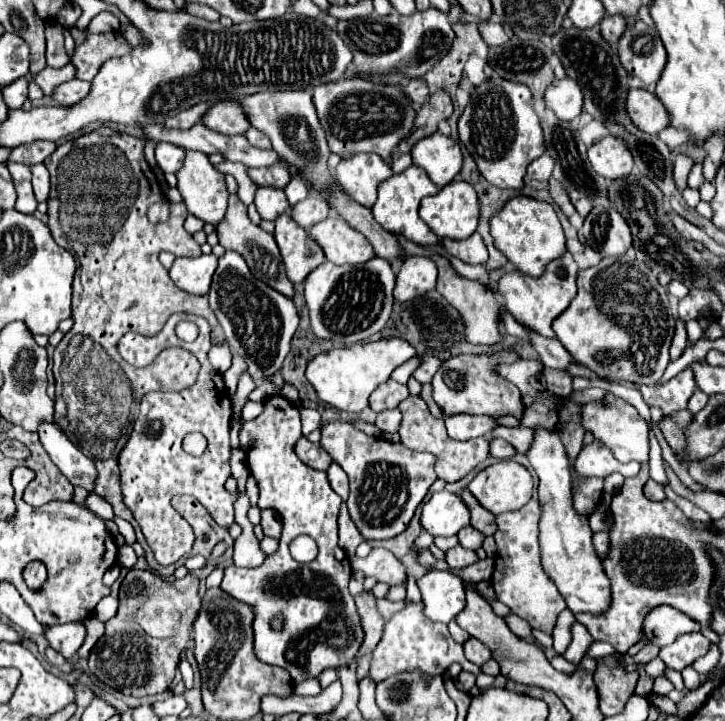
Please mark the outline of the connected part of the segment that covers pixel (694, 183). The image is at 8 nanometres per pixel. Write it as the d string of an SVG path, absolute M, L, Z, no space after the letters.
M696 162L690 170L690 176L688 176L688 186L692 188L700 188L700 184L704 182L704 176L702 176L702 164Z

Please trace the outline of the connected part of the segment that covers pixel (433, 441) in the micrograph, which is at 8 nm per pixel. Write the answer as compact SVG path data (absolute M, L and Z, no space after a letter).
M408 396L406 400L402 400L398 404L398 410L402 412L402 426L400 426L400 432L398 432L400 438L402 438L402 444L406 448L412 448L412 450L434 454L438 458L438 462L434 464L434 470L436 470L438 478L442 478L446 482L456 482L488 458L490 452L488 452L488 440L486 438L472 438L472 440L466 440L466 442L452 440L446 434L444 420L434 418L430 414L426 402L420 396Z

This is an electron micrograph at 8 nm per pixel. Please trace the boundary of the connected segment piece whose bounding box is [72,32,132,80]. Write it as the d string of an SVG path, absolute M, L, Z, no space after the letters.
M120 32L106 34L88 34L88 38L76 48L72 56L72 64L76 66L78 80L92 80L98 74L98 68L114 58L130 54L132 46Z

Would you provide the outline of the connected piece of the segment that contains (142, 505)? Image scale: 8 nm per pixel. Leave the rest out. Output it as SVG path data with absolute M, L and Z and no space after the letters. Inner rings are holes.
M174 314L166 322L162 332L156 334L154 338L146 338L132 332L124 334L118 342L118 352L128 364L144 368L150 362L154 362L160 350L168 346L180 346L192 352L202 366L200 376L196 384L192 384L190 388L178 394L168 394L168 392L144 394L140 400L140 414L136 418L134 432L130 434L118 458L124 502L134 512L134 518L140 524L142 534L154 552L154 558L162 566L170 566L178 562L182 556L186 556L192 550L192 544L194 544L194 530L190 530L190 524L184 524L184 518L172 508L170 504L172 496L190 494L198 498L198 502L212 514L212 518L222 528L228 528L234 522L234 502L238 500L238 494L228 494L224 488L224 482L230 476L228 430L230 430L230 418L232 418L232 402L230 402L230 396L228 396L228 390L224 386L220 372L216 372L206 358L208 348L210 348L208 322L194 314ZM180 320L190 320L190 322L198 320L196 324L200 328L200 334L196 342L188 344L176 336L174 328ZM188 432L202 432L206 436L208 450L204 456L196 458L180 448L182 438Z

